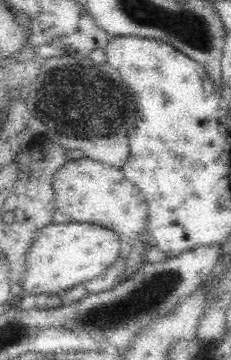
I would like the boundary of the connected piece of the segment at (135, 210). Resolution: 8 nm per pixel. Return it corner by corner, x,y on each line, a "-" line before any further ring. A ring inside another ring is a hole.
89,158
68,161
53,176
53,208
67,222
100,225
118,233
125,248
134,246
140,237
148,235
147,198
142,191
124,177
122,169

